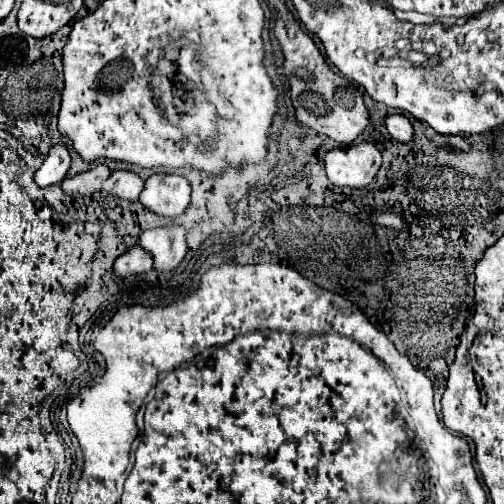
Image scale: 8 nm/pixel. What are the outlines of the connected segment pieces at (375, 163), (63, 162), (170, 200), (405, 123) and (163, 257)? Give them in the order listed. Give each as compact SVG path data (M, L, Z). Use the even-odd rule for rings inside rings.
M374 143L332 149L324 155L328 179L338 187L366 187L380 169L382 155Z
M58 143L54 147L50 147L42 167L36 171L36 183L40 187L48 187L48 185L54 185L54 183L60 183L66 175L70 167L70 153L68 153L68 147L64 143Z
M154 173L146 179L140 203L164 217L182 215L190 203L190 183L182 175Z
M402 113L388 115L388 117L386 117L386 129L388 129L388 133L390 133L394 139L398 139L398 141L402 141L402 143L410 141L412 135L414 135L410 121L408 121Z
M160 227L148 229L140 235L140 245L152 253L154 269L172 271L180 265L186 255L186 229L180 227Z

